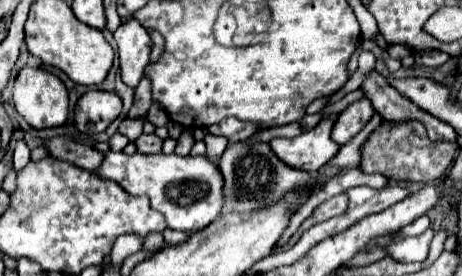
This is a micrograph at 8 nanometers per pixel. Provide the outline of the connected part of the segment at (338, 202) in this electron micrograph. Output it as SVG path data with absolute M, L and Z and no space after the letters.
M341 193L341 195L335 195L335 197L331 197L331 199L327 199L327 201L323 201L315 211L313 211L313 215L311 217L307 217L303 223L301 223L301 227L297 229L297 233L291 237L291 241L285 245L285 249L289 249L299 237L301 237L301 233L305 231L305 229L309 229L309 227L313 227L315 223L321 223L321 221L327 221L327 219L331 219L331 217L337 217L337 215L341 215L341 213L345 213L345 203L347 203L347 197Z

